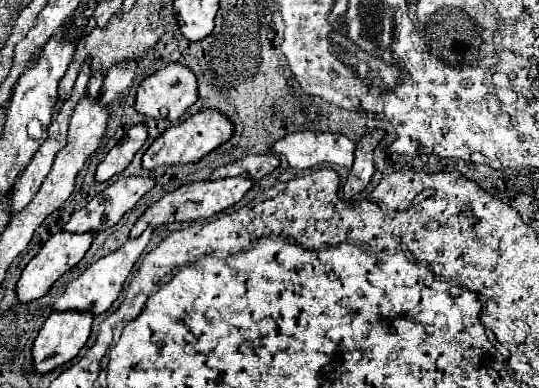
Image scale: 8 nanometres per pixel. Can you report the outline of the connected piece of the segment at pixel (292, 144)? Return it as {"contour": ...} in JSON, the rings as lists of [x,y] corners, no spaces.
{"contour":[[[300,131],[278,139],[270,147],[270,153],[284,155],[294,169],[308,169],[322,163],[352,167],[354,149],[356,145],[342,133]]]}

